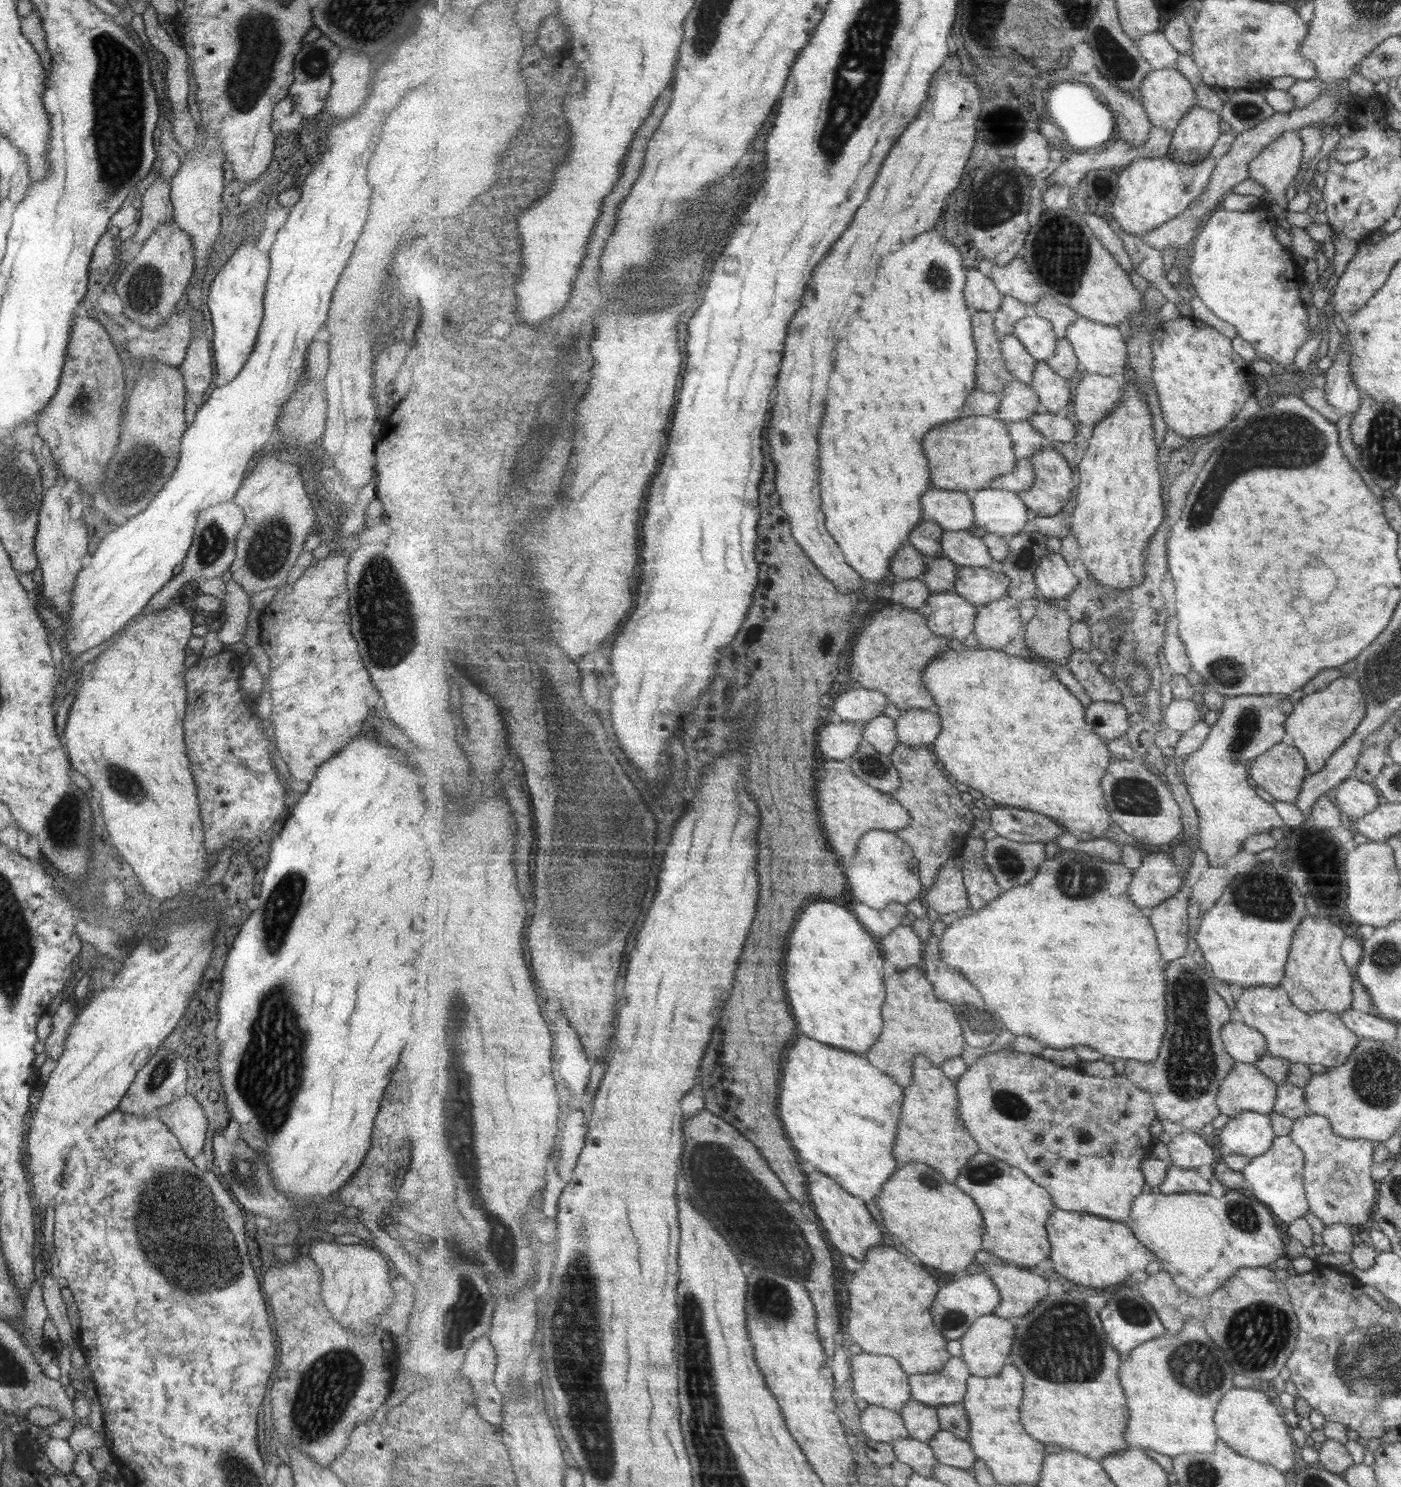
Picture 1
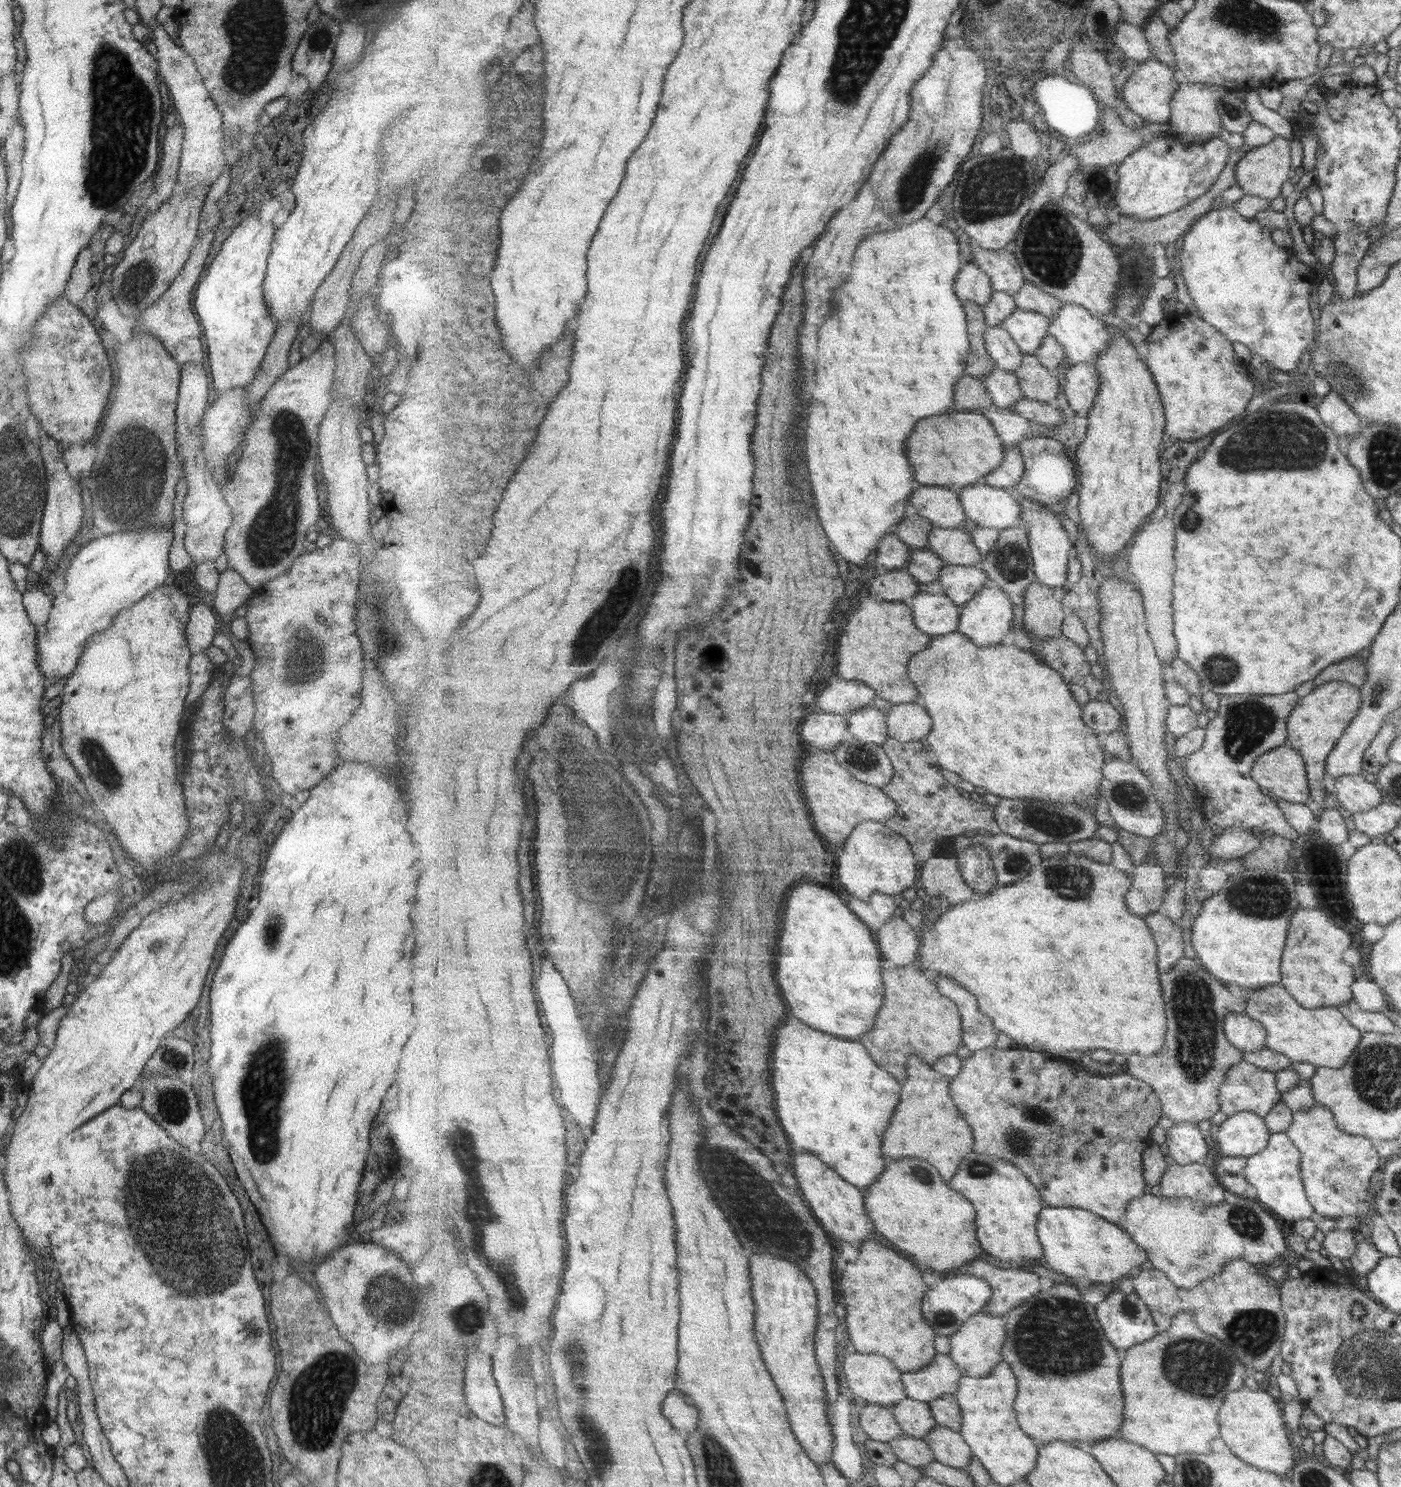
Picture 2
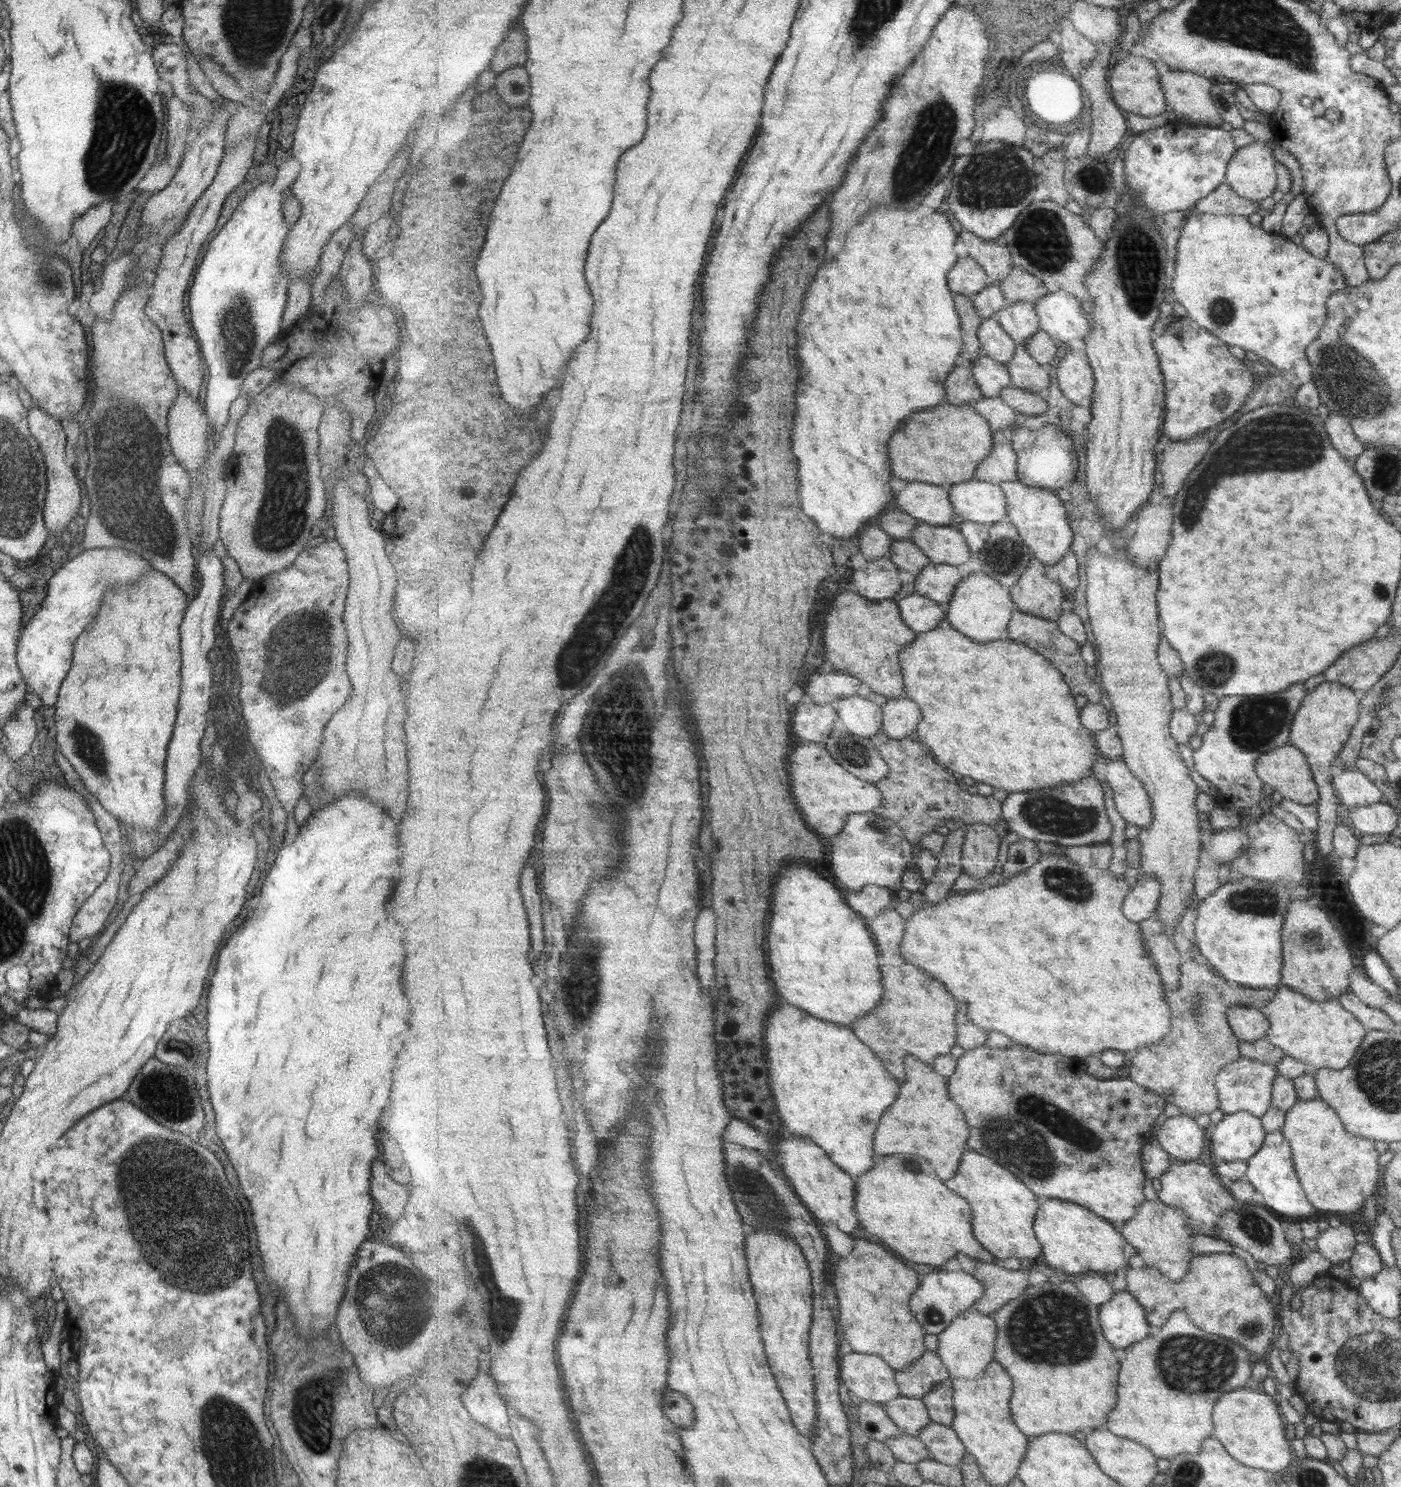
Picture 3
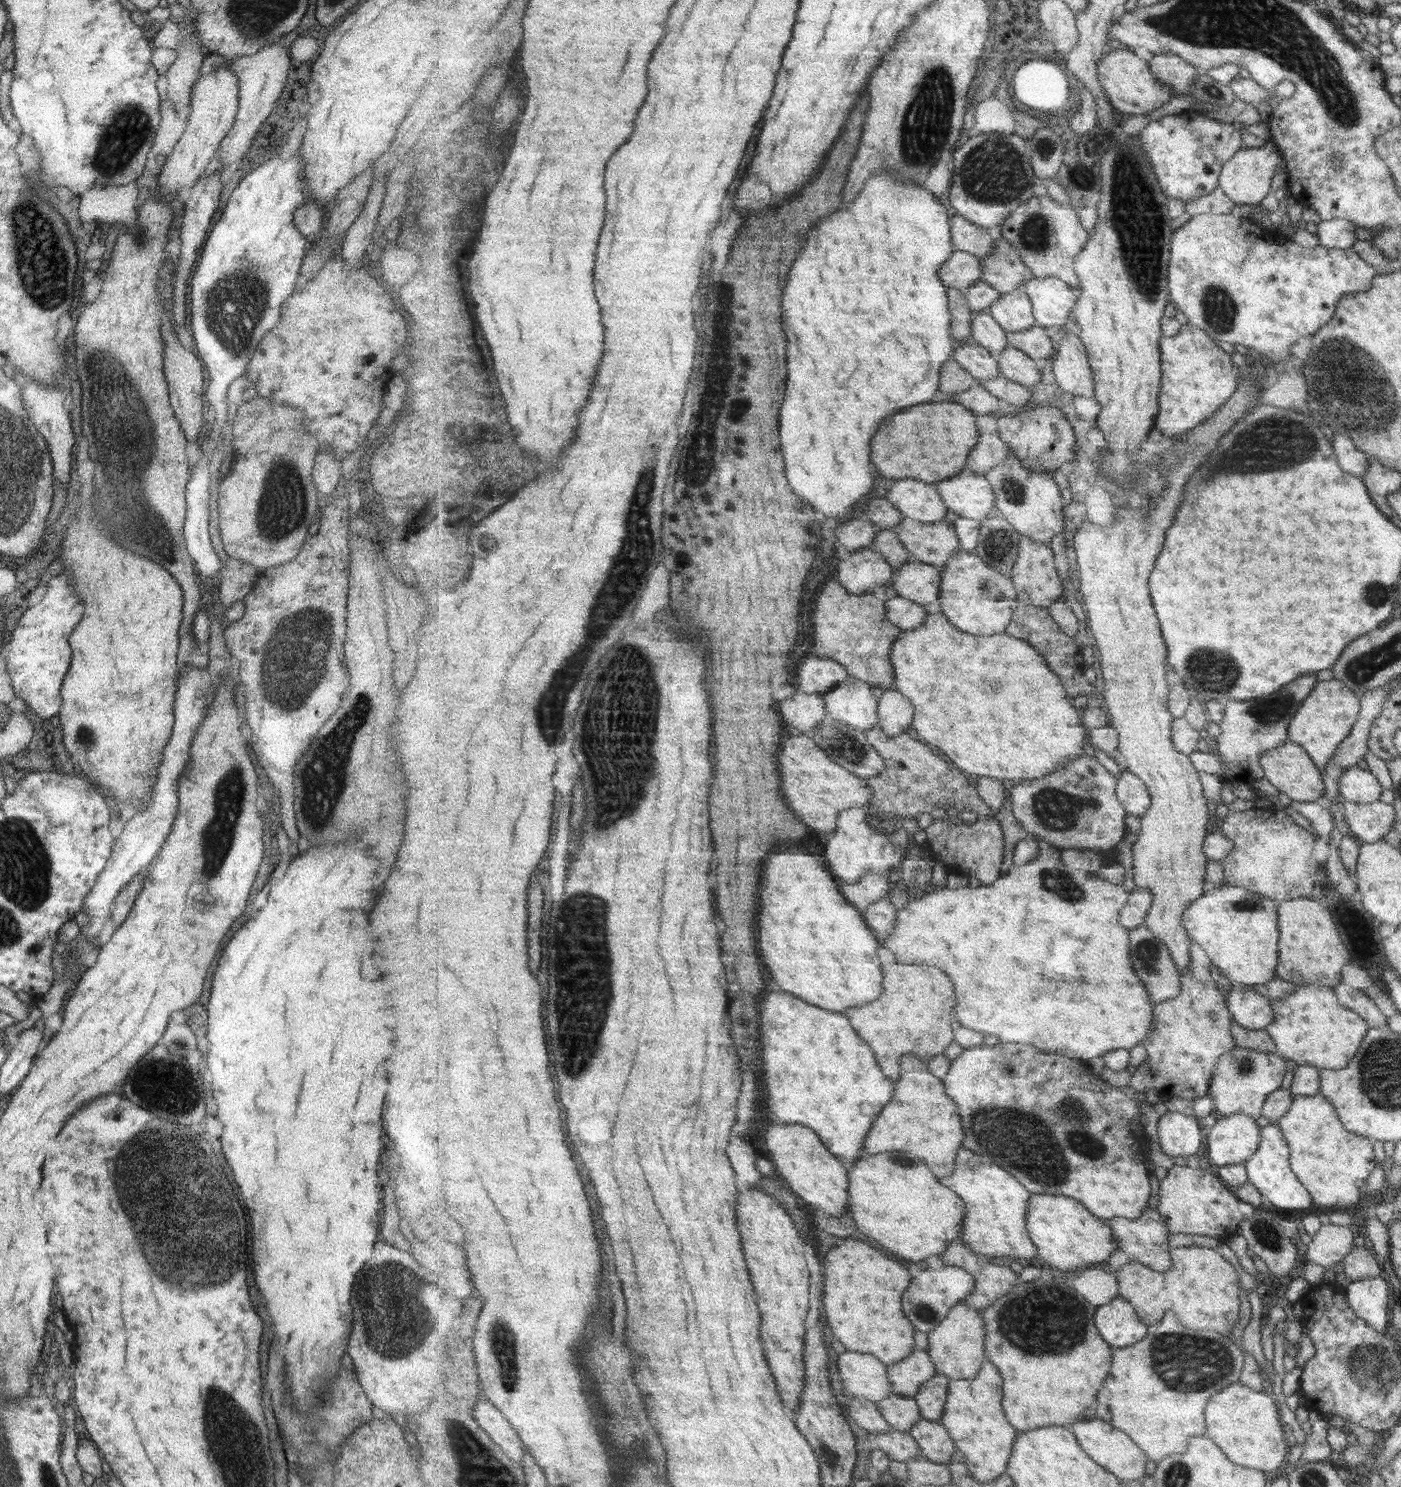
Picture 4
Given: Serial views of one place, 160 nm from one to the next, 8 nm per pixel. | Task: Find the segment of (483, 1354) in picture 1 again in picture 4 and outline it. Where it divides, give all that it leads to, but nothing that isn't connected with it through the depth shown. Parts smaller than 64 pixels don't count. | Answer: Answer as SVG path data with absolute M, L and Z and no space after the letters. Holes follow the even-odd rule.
M483 1394L475 1406L475 1414L477 1414L477 1422L481 1422L481 1426L509 1454L509 1458L513 1458L515 1462L523 1462L525 1450L519 1434L511 1428L509 1420L503 1418L503 1412L497 1410Z

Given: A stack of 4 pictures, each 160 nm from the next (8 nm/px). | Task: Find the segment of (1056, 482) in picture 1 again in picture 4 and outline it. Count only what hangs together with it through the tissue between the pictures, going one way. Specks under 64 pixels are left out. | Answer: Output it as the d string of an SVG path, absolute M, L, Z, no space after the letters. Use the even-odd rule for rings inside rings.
M1051 404L1024 408L1013 417L999 417L997 430L1011 451L1031 470L1066 470L1066 465L1075 458L1077 442L1074 426L1061 409L1051 407Z

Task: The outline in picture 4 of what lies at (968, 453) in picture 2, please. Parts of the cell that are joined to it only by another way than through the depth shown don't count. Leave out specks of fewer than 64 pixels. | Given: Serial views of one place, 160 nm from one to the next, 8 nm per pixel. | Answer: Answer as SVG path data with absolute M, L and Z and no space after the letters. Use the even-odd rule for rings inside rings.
M955 400L943 404L921 404L913 406L911 412L895 414L881 424L877 438L873 438L873 462L887 478L911 476L932 485L953 478L967 468L968 458L980 441L975 416L976 414Z

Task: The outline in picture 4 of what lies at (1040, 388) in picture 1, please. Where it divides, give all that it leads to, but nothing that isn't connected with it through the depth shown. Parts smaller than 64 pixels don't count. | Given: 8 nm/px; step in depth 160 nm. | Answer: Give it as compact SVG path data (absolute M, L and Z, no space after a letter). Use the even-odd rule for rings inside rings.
M1008 346L996 355L1000 364L1000 372L1011 380L1032 389L1044 380L1041 363L1034 361L1025 351Z

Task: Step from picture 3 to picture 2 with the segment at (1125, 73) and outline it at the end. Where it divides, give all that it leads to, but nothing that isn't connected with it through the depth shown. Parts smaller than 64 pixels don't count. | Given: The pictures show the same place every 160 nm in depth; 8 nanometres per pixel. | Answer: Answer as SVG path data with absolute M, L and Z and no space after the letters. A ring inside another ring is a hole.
M1153 56L1141 63L1139 70L1133 72L1127 79L1123 85L1122 94L1125 102L1139 116L1142 116L1148 125L1166 124L1172 118L1172 98L1176 96L1180 83L1178 72Z

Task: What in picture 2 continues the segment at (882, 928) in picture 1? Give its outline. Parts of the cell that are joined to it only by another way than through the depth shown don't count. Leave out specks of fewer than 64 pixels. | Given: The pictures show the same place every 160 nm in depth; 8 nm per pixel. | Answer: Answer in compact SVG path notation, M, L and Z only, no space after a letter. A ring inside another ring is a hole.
M874 892L869 902L863 902L857 897L848 897L846 900L850 909L870 929L878 931L881 926L894 915L900 913L898 898L881 892Z

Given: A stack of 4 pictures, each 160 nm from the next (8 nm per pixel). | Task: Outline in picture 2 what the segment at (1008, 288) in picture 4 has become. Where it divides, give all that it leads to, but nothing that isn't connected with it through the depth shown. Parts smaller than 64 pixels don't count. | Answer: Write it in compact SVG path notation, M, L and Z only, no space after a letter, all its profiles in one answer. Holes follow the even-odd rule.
M1026 280L1026 285L1013 296L1019 309L1039 312L1039 314L1044 314L1050 320L1054 320L1056 314L1064 305L1058 298L1028 280Z

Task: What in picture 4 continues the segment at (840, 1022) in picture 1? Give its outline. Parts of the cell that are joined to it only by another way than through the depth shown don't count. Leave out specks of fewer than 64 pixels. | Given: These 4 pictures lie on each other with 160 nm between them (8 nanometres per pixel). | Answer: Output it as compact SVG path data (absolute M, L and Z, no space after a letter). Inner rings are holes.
M777 852L765 863L765 890L761 891L761 956L774 980L782 990L797 994L825 1010L845 1014L847 1008L863 1006L877 1000L883 992L883 970L878 949L882 943L875 932L865 924L853 903L849 904L841 892L839 882L831 876L821 862L803 852Z

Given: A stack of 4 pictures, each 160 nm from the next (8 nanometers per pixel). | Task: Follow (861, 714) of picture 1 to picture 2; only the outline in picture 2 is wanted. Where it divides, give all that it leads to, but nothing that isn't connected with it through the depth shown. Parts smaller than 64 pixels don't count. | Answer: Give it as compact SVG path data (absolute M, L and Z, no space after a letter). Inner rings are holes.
M831 676L824 688L817 692L817 705L829 714L851 716L854 710L874 705L878 694L873 687L859 680Z

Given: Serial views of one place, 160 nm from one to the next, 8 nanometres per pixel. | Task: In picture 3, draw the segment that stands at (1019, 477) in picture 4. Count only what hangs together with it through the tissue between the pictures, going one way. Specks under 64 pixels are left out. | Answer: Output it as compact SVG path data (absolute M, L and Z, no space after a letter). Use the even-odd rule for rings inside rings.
M1019 480L1002 482L999 486L1008 500L1008 520L1018 528L1021 538L1033 551L1034 556L1047 566L1061 562L1071 550L1076 525L1071 515L1067 514L1057 493L1048 488L1032 488Z

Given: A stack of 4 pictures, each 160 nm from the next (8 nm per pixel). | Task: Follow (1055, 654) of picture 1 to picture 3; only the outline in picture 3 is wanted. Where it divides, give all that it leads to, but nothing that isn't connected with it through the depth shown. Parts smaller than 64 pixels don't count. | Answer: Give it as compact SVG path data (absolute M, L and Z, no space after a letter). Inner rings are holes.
M1033 557L1024 575L1010 593L1017 610L1059 622L1067 607L1067 592L1061 583L1049 578L1047 564Z

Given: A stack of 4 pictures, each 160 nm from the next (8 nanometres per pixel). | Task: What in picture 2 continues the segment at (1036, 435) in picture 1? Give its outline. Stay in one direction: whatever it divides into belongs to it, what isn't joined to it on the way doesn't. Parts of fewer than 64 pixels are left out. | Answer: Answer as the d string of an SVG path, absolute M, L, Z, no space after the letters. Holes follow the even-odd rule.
M997 406L980 411L994 424L999 438L1006 448L1020 444L1036 434L1034 424L1011 409L999 409Z

